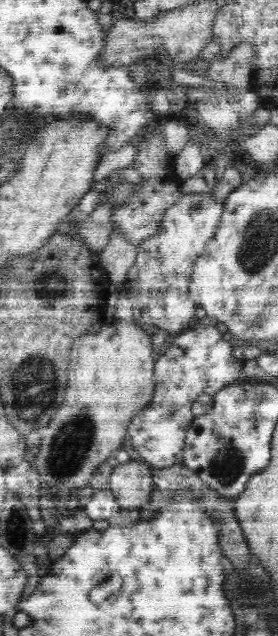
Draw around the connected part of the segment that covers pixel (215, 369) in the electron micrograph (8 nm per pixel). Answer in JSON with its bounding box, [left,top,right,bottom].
[127,323,245,468]

